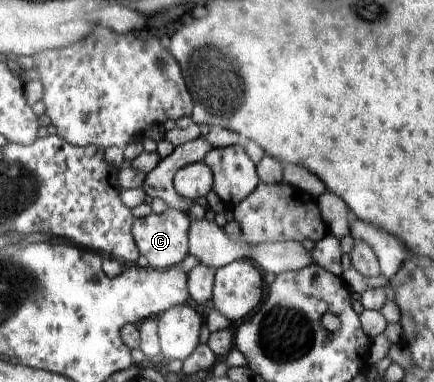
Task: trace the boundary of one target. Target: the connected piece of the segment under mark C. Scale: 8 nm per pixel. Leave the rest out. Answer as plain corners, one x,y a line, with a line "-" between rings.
168,208
164,213
150,213
149,215
136,218
132,225
133,240
145,256
153,269
171,269
187,258
188,238
192,222
185,216
184,212

